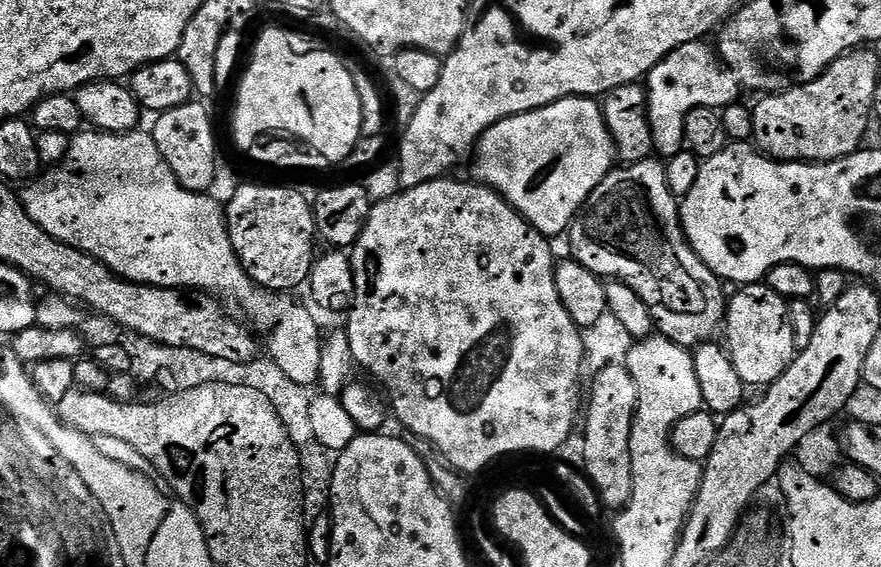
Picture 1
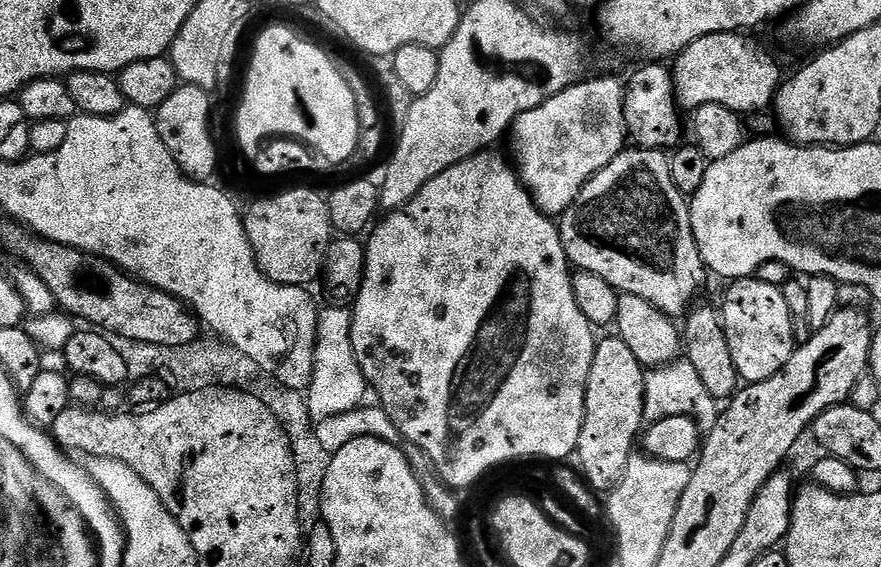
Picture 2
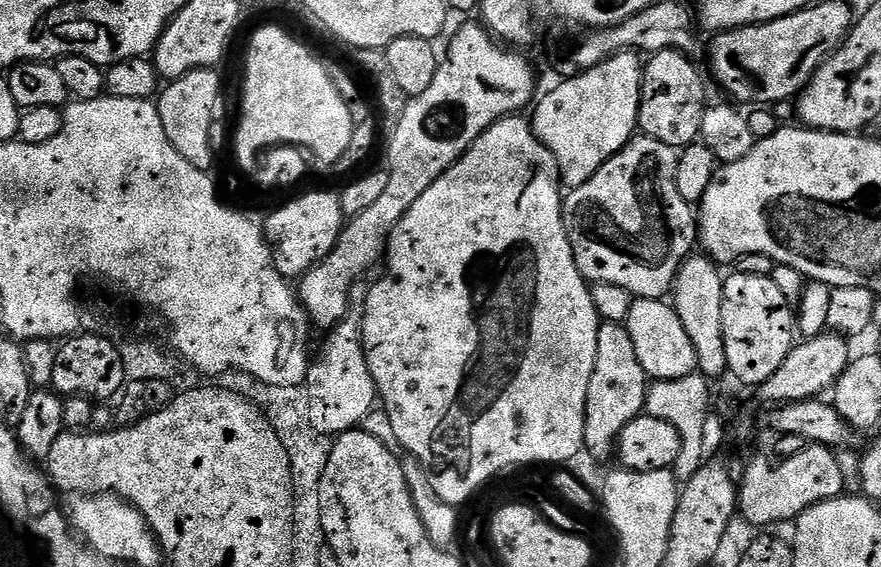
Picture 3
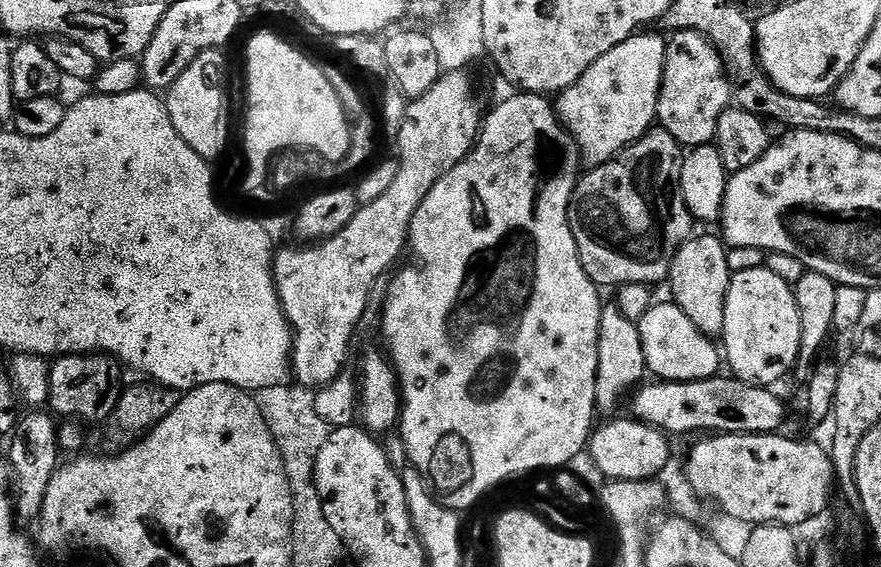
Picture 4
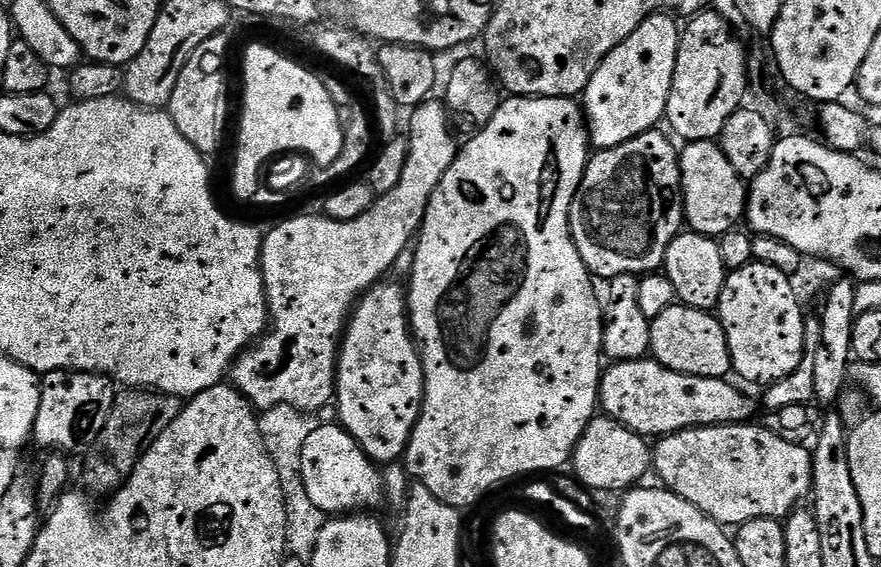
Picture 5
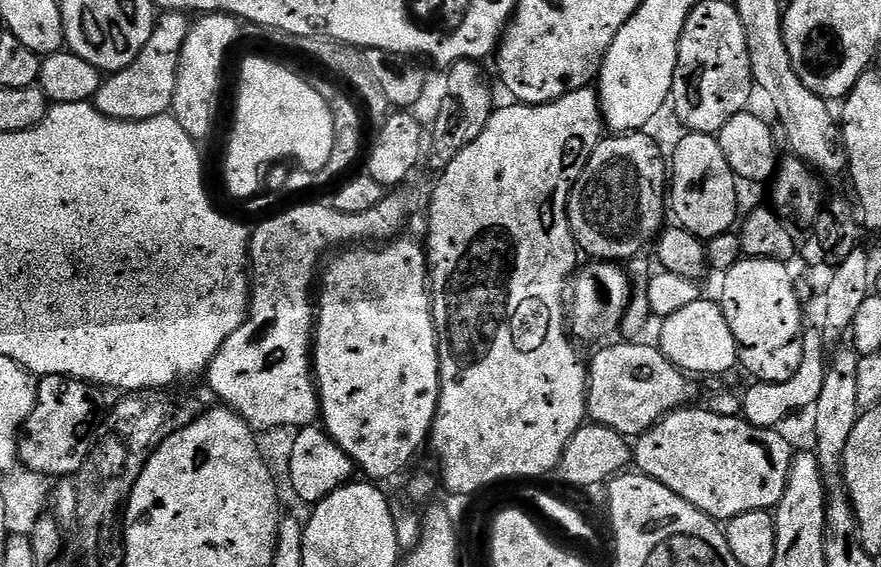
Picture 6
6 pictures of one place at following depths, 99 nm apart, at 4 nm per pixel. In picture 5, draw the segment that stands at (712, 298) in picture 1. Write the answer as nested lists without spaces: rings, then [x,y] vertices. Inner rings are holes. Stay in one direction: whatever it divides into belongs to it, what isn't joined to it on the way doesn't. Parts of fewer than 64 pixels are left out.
[[[660,130],[643,132],[622,146],[597,151],[588,161],[582,182],[570,206],[574,246],[593,277],[652,274],[663,269],[670,242],[685,227],[684,194],[680,190],[680,152]]]

